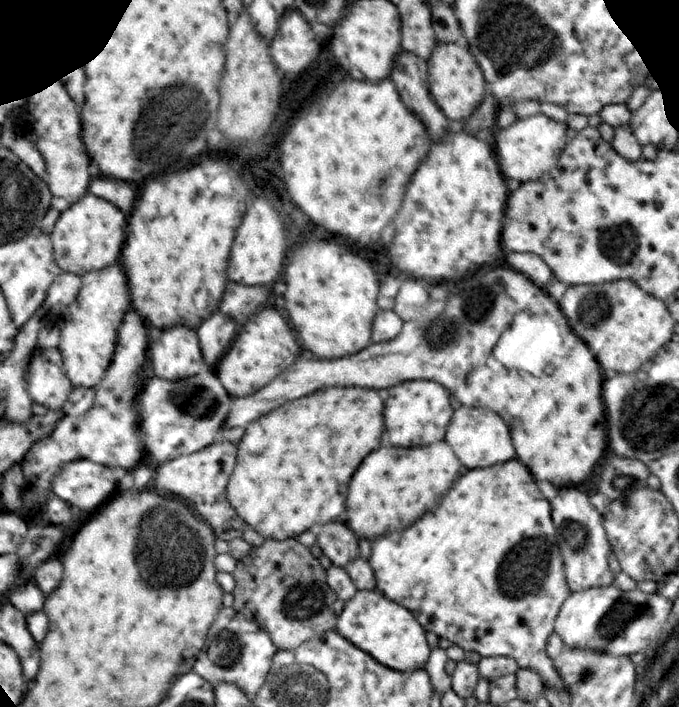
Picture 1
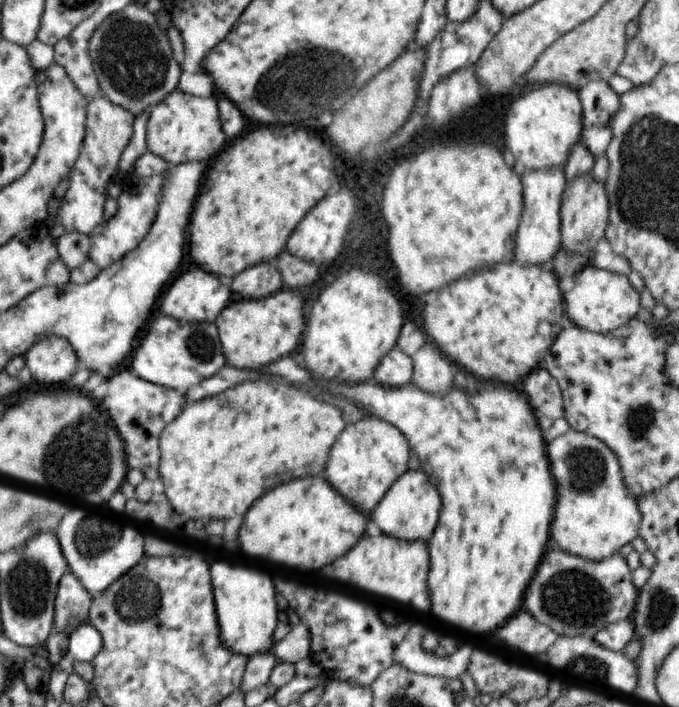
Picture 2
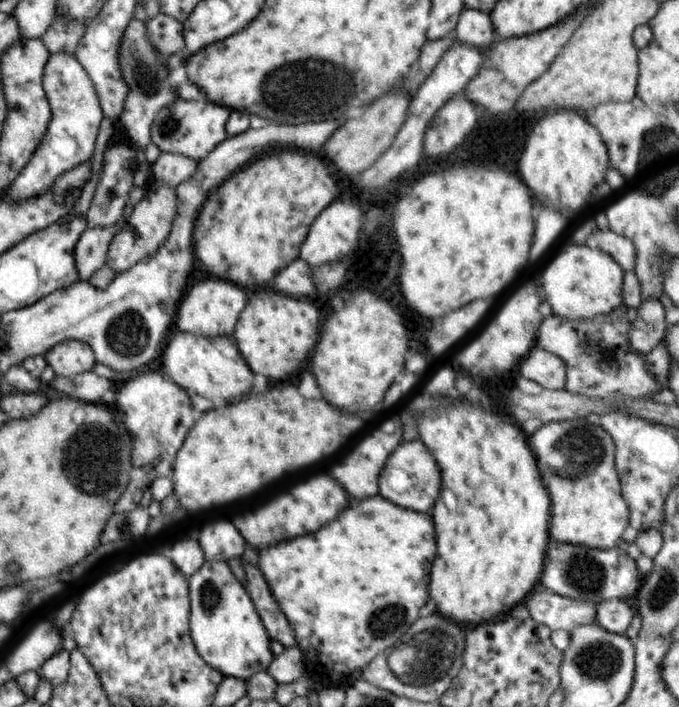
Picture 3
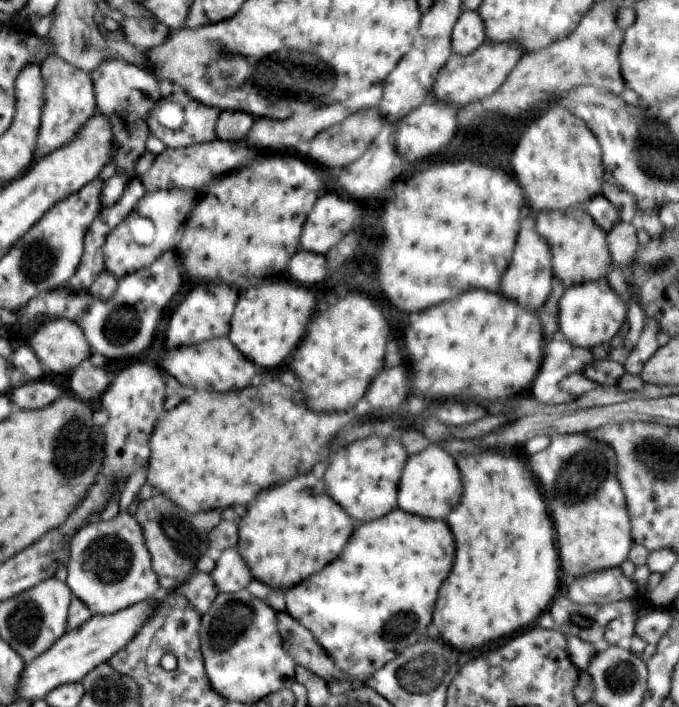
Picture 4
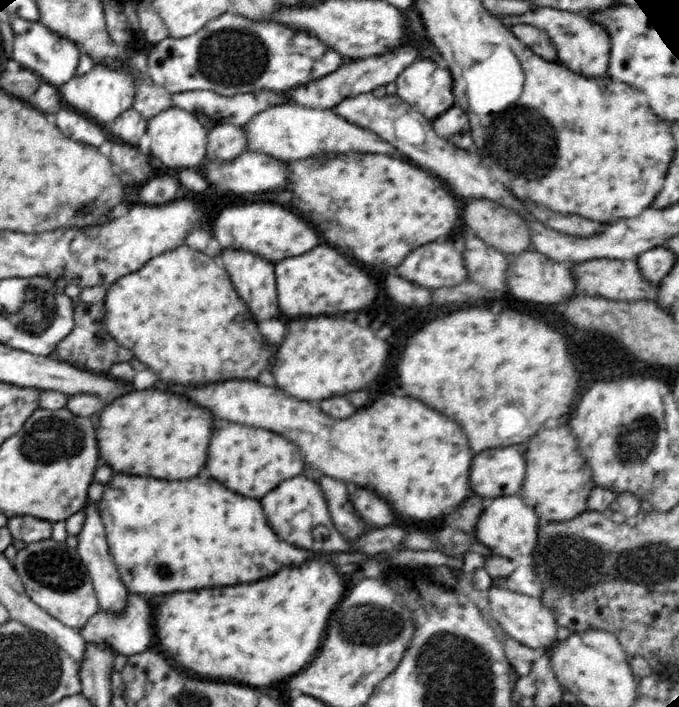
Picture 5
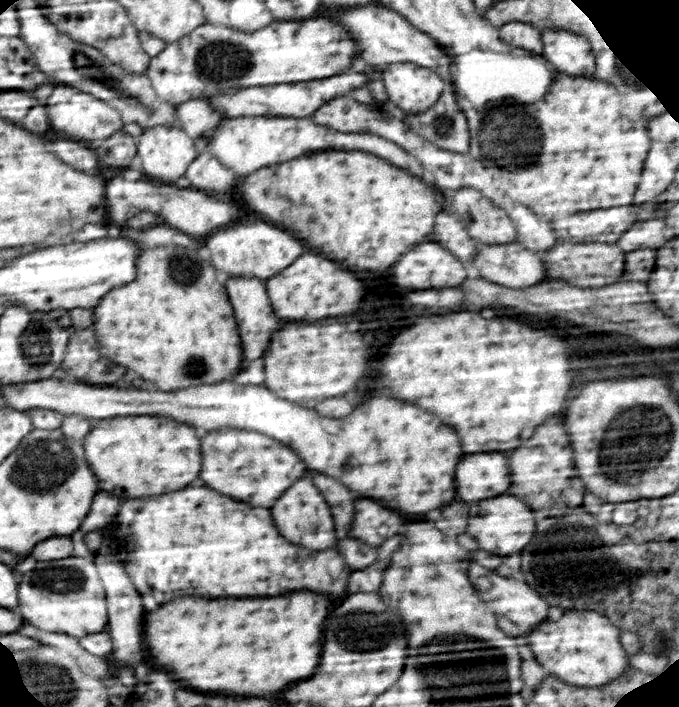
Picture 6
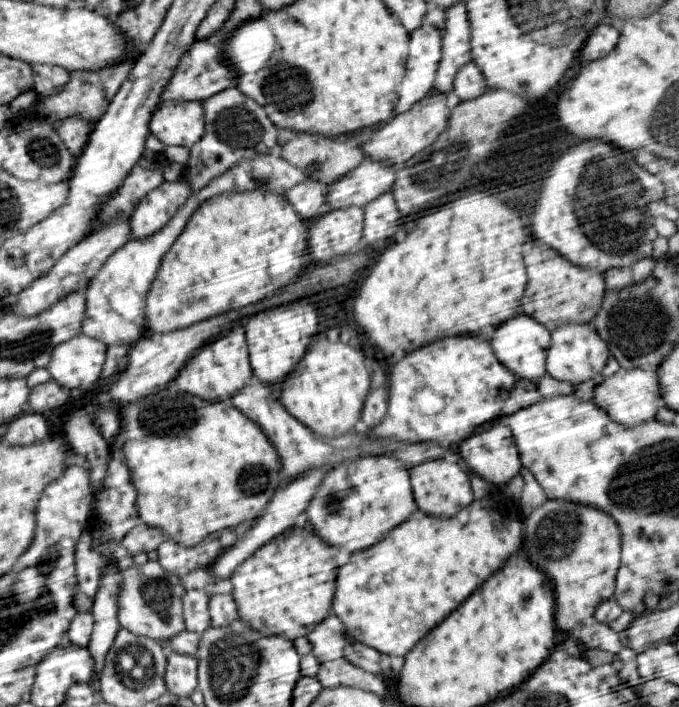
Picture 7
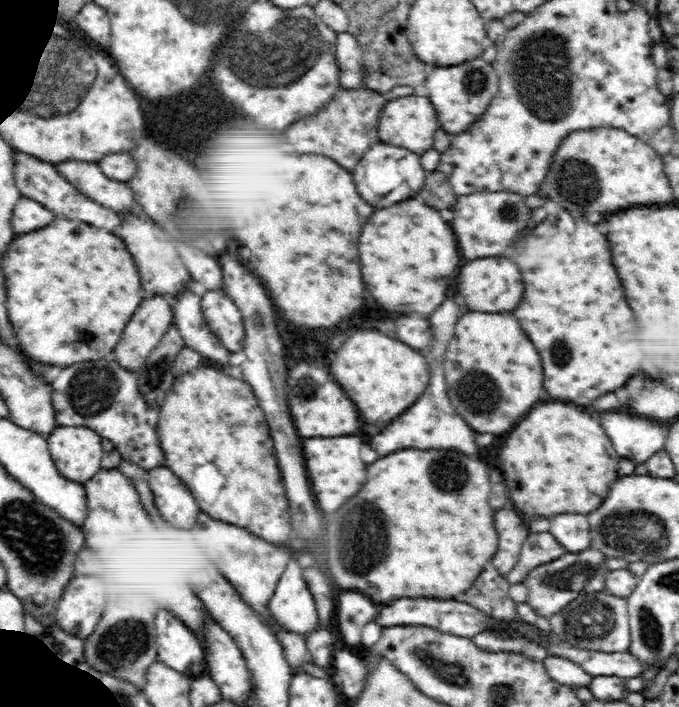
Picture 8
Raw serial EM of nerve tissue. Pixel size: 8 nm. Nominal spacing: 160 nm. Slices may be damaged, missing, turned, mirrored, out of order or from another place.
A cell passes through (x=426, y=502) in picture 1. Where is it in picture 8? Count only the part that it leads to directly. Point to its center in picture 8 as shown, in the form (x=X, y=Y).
(x=559, y=459)

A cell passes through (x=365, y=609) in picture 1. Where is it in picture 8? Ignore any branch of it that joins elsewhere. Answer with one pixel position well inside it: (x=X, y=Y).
(x=644, y=518)

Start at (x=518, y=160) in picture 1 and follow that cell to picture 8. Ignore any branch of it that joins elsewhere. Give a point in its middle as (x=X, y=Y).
(x=412, y=122)

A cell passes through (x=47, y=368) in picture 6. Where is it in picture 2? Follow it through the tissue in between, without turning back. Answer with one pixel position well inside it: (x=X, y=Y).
(x=103, y=541)

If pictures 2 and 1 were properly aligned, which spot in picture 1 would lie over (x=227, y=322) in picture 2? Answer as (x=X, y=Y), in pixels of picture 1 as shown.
(x=224, y=371)

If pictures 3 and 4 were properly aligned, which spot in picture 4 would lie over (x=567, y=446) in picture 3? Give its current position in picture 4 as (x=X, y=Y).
(x=574, y=456)

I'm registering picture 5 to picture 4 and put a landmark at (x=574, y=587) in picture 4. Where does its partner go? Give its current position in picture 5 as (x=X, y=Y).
(x=302, y=682)

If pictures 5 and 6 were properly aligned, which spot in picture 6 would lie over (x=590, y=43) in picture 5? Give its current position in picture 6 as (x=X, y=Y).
(x=575, y=32)

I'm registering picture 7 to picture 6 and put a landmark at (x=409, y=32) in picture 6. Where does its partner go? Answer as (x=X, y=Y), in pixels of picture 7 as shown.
(x=142, y=91)

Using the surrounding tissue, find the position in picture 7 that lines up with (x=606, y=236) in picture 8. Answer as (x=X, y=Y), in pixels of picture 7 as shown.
(x=516, y=585)

